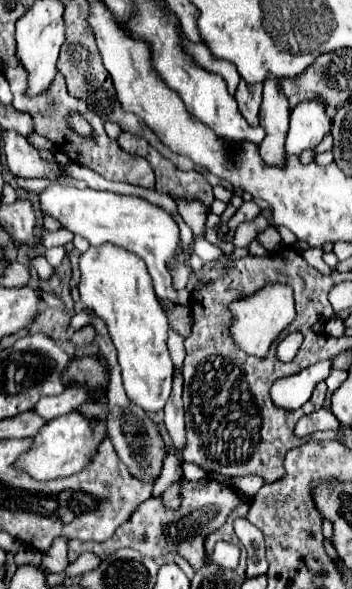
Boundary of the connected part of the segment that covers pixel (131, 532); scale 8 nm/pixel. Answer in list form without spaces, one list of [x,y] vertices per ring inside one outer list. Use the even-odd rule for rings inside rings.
[[[201,478],[195,482],[183,480],[183,494],[181,494],[179,510],[167,510],[163,506],[161,498],[149,498],[147,502],[143,502],[139,506],[139,510],[133,512],[133,518],[129,518],[129,522],[125,522],[125,526],[119,526],[117,534],[113,534],[109,540],[77,542],[77,546],[75,546],[75,540],[69,542],[69,562],[75,562],[81,552],[95,552],[97,556],[107,558],[109,554],[113,554],[119,548],[133,548],[149,558],[177,552],[193,566],[193,570],[199,570],[201,566],[207,564],[207,554],[203,548],[205,538],[211,532],[215,532],[217,528],[221,528],[225,524],[227,516],[243,502],[247,502],[245,496],[235,492],[233,486],[225,486],[223,482],[217,482],[215,478]]]

